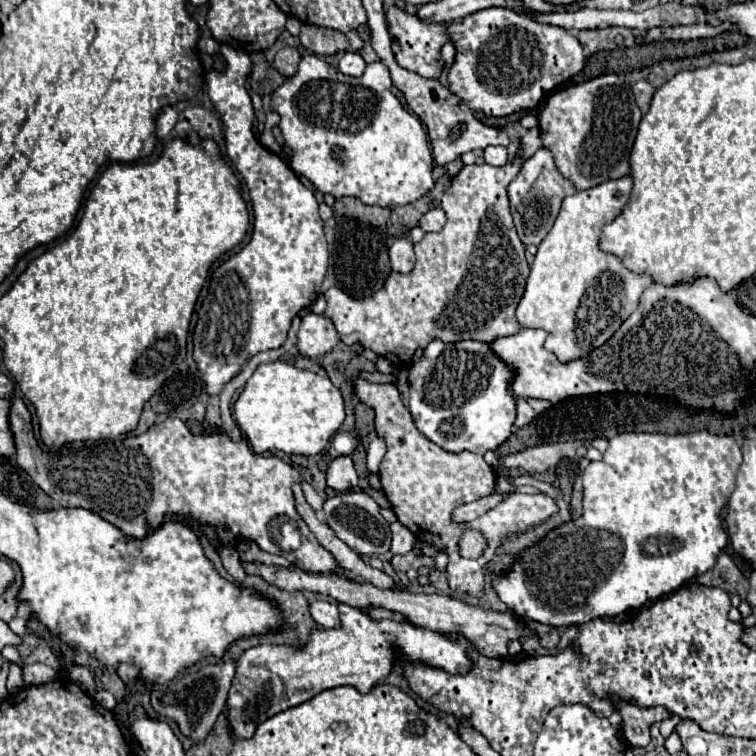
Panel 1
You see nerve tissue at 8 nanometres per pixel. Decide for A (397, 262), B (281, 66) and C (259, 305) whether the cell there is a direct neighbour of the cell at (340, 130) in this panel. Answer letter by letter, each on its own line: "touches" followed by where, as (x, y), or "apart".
A: apart
B: touches (296, 70)
C: touches (293, 169)

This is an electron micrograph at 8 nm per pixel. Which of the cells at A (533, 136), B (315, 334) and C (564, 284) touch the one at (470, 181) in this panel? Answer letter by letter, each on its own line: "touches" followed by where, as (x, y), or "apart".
A: touches (523, 151)
B: touches (332, 325)
C: touches (520, 299)

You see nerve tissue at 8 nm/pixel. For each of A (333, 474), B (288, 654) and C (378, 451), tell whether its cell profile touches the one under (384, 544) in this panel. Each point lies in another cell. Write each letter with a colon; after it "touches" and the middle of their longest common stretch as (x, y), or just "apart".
A: touches (342, 492)
B: apart
C: apart

